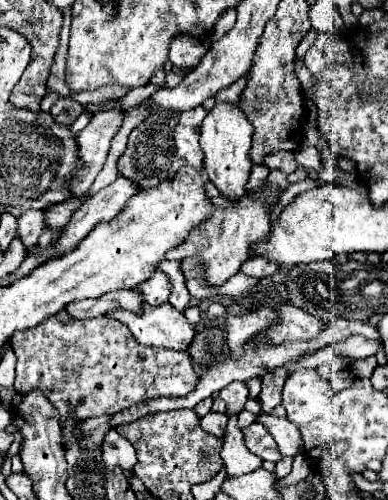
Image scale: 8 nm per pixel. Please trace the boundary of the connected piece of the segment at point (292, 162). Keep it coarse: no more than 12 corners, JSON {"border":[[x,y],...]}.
{"border":[[290,151],[268,155],[266,165],[286,175],[298,169]]}

